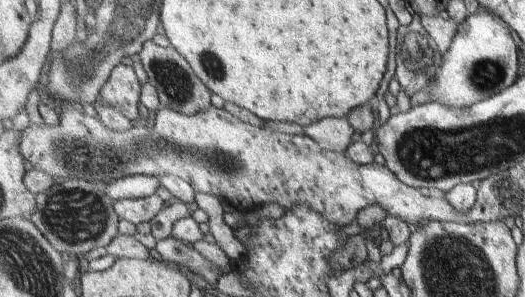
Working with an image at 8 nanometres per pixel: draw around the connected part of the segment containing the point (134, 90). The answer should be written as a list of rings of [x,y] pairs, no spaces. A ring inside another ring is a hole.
[[[118,64],[100,95],[106,104],[115,104],[129,119],[141,118],[141,81],[133,66]]]

